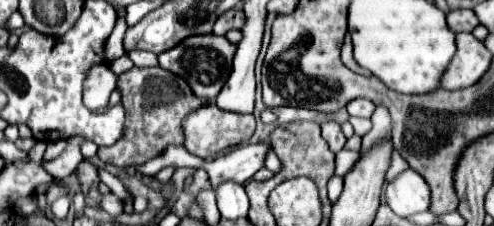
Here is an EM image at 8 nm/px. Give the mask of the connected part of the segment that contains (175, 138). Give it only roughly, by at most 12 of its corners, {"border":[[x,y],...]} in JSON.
{"border":[[169,70],[117,80],[127,122],[105,164],[145,164],[183,144],[183,118],[211,100]]}

